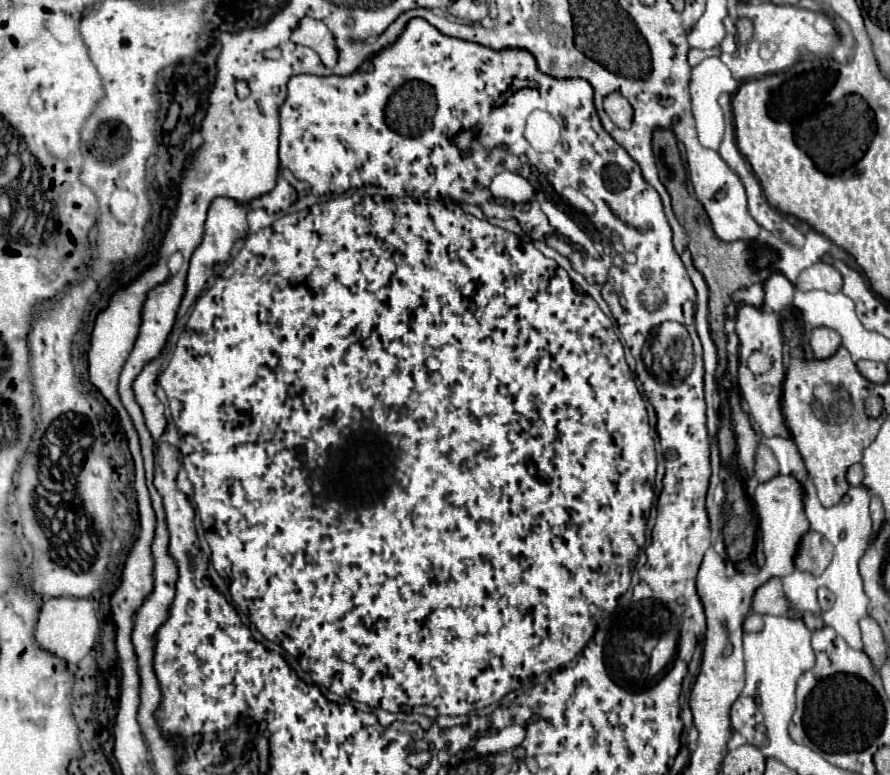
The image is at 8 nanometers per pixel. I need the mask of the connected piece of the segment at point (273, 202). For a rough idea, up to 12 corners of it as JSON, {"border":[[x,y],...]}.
{"border":[[279,175],[275,189],[253,199],[263,209],[283,211],[295,201],[293,187]]}

